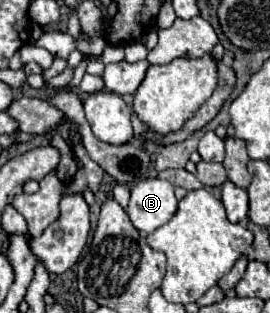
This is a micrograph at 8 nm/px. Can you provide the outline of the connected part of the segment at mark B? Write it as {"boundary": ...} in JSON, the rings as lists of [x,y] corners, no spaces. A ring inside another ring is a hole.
{"boundary":[[[147,178],[131,188],[127,214],[139,232],[153,232],[177,212],[177,198],[167,180]]]}

